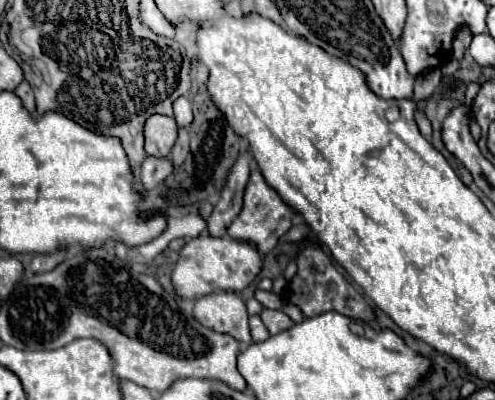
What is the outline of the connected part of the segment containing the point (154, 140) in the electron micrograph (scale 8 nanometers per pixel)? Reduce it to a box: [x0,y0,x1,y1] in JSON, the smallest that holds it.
[145,114,177,156]

